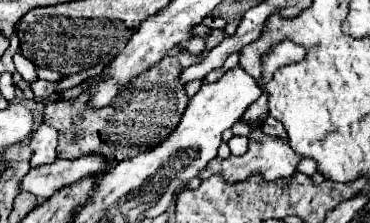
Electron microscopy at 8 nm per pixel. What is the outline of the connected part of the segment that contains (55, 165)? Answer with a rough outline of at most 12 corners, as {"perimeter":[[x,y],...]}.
{"perimeter":[[102,154],[30,168],[22,188],[48,200],[108,166]]}

